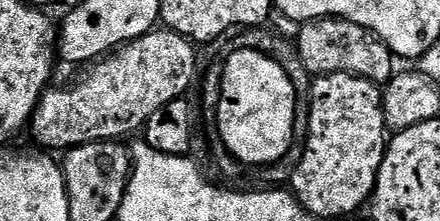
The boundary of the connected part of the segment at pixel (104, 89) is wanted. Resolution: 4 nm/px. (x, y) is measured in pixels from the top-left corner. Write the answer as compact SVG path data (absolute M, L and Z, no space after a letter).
M154 30L129 44L122 44L112 54L96 61L78 84L73 84L70 88L53 86L45 91L33 112L29 131L31 130L36 142L42 144L39 146L45 150L68 150L80 144L117 142L125 138L121 136L129 136L132 132L140 133L147 118L151 118L155 110L163 110L167 102L175 102L186 95L185 91L192 86L193 79L197 76L196 50L198 51L194 41L168 30Z

